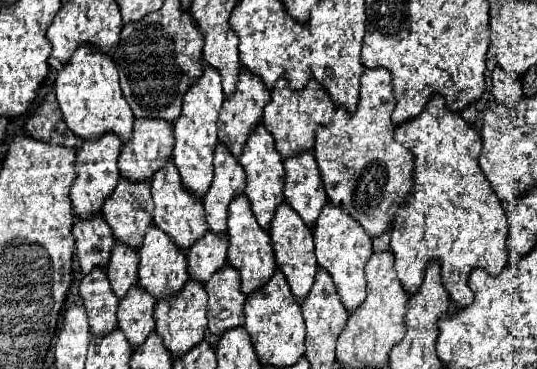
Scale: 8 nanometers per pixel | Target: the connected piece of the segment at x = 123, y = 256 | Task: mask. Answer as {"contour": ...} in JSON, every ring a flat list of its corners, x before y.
{"contour":[[115,241,107,265,107,277,117,297,123,297,129,291,129,287,137,283,137,265,139,265,137,249,129,249,129,245,121,245,121,241]]}

